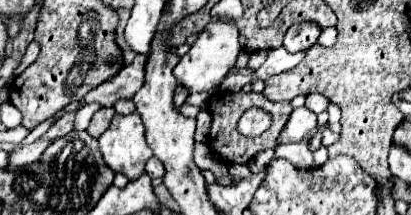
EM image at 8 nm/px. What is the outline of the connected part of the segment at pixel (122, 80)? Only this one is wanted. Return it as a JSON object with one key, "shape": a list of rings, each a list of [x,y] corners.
{"shape":[[[137,55],[133,59],[133,63],[125,65],[117,75],[113,75],[109,81],[105,81],[101,87],[91,89],[83,99],[81,105],[87,103],[99,103],[103,107],[111,107],[117,99],[121,97],[133,97],[137,93],[137,89],[141,89],[143,85],[143,77],[145,77],[145,61],[147,55]]]}

